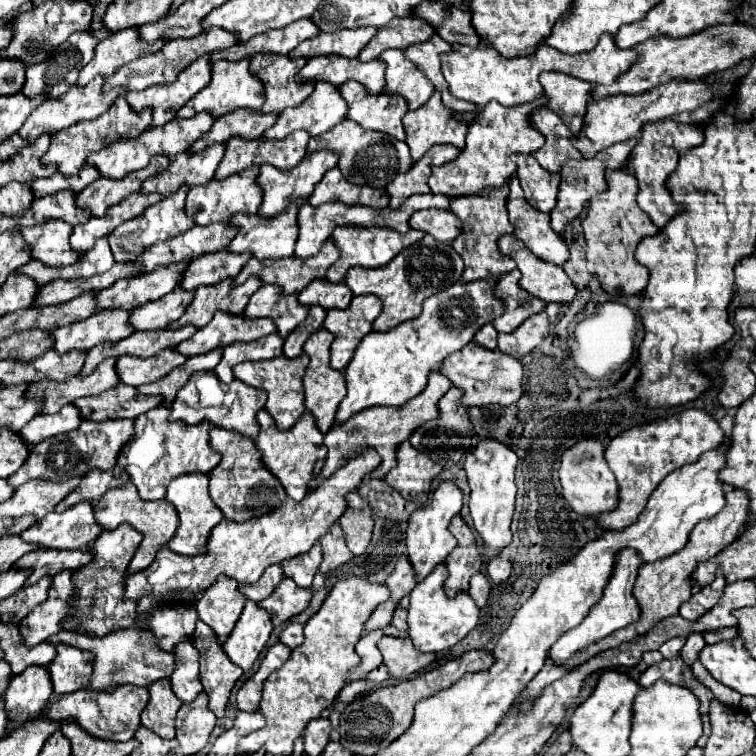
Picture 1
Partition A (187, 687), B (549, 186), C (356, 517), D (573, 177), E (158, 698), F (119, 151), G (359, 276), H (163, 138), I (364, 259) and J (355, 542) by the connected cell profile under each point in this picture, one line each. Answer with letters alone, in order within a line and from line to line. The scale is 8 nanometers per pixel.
A
B
C J
D
E
F H
G
I

